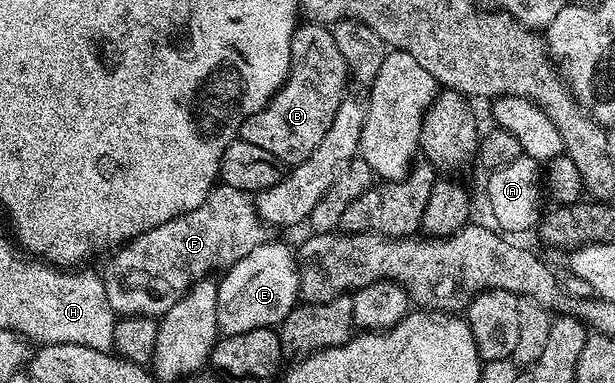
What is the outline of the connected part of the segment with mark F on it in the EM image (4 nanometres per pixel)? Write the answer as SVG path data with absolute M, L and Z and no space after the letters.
M226 183L216 185L196 209L137 235L109 256L106 268L100 271L108 301L122 317L161 317L199 279L207 278L213 267L229 269L237 259L264 245L266 230L251 192Z

